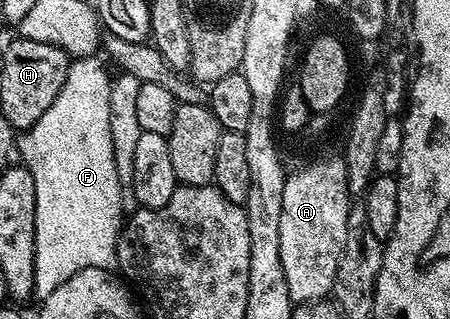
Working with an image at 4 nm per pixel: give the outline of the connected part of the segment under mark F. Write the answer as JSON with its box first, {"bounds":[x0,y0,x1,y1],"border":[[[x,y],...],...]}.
{"bounds":[16,56,123,299],"border":[[[100,56],[78,57],[70,64],[67,71],[67,79],[63,83],[63,87],[59,91],[59,95],[55,99],[55,103],[51,103],[51,107],[47,107],[47,111],[43,111],[43,115],[39,115],[39,119],[30,129],[24,130],[18,136],[16,152],[19,154],[20,160],[25,168],[33,172],[35,179],[35,267],[33,271],[33,284],[35,293],[38,298],[44,299],[47,295],[51,295],[51,291],[55,291],[55,287],[59,287],[67,279],[71,279],[71,275],[75,275],[84,269],[104,269],[112,270],[117,263],[117,239],[121,236],[123,228],[123,212],[120,203],[120,181],[116,175],[115,156],[112,151],[111,128],[110,128],[110,94],[111,94],[111,74],[105,70],[106,62],[100,61]]]}

